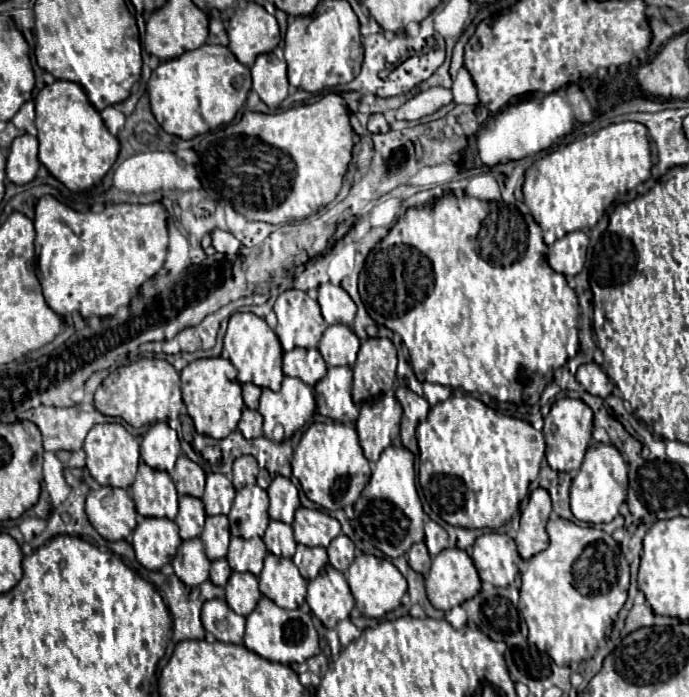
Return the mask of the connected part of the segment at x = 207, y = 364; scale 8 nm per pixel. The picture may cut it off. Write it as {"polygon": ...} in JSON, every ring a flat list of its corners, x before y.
{"polygon":[[205,357,205,359,191,361,181,371,181,391,183,391,183,401,195,423,197,433,223,439,237,429,245,403,243,403,241,385,231,361,223,357]]}

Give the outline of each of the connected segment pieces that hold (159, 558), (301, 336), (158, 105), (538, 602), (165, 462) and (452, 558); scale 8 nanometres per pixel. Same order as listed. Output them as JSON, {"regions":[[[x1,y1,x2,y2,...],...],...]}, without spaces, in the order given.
{"regions":[[[147,517,133,531,133,549,137,561,151,571,171,563,181,545,179,529,171,519]],[[299,289,283,291,277,297,275,315,279,321,275,333,283,345,283,351,291,351,295,347,313,349,327,329,319,303]],[[201,45,183,55,161,61,147,83,150,108,156,121,167,133,181,139,215,131,229,123,247,101,251,89,251,71,223,45]],[[555,519,555,521,549,521,547,523,547,533,549,533,549,547,537,555,533,555,529,559,529,567,521,573,521,587,519,589,519,602,518,610,520,616,525,619,527,627,529,627,529,641,537,645,539,651,547,653,557,665,569,665,569,663,581,663,581,661,587,661,595,655,597,647,599,647,599,641,603,641,605,637,605,631,607,627,615,621,617,613,621,611,625,599,627,599,627,591,625,589,619,589,617,585,617,557,619,557,619,543,609,535,605,533,603,529,597,529,597,527,579,527,575,525,573,521,567,521,567,519]],[[155,423,143,435,141,457,153,469,173,471,180,452,178,435,167,423]],[[455,547,443,549,433,557,425,589,435,609,449,611,451,607,475,597,481,589,481,581,471,557]]]}

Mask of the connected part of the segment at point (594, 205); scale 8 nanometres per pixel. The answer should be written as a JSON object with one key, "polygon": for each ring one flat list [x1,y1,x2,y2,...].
{"polygon":[[635,121,615,123,537,159,525,173,525,203,543,229,545,243,553,245,571,231,595,227,615,197,651,177,651,165,647,127]]}

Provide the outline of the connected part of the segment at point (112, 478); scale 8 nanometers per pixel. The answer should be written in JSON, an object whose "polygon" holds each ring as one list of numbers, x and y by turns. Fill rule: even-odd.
{"polygon":[[121,423,93,425,85,437,83,449,87,453,87,469,99,485,127,489,133,485,137,465,139,465,140,437,127,433]]}

